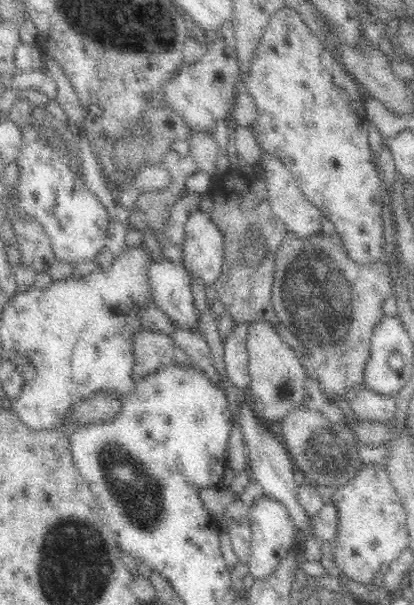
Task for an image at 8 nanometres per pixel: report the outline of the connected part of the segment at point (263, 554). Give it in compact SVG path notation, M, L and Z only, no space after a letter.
M264 494L255 499L249 508L246 519L250 526L252 541L250 548L251 555L245 567L248 568L249 575L255 581L264 580L268 578L284 560L287 552L294 544L294 538L296 538L298 531L296 527L294 527L294 523L286 506L277 498L272 498Z

